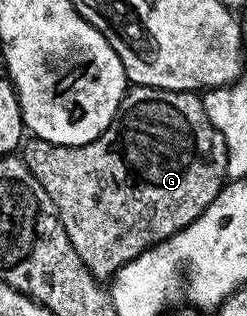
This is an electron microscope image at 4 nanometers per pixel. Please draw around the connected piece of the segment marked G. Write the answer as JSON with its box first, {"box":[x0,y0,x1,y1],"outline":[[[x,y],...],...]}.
{"box":[20,87,228,282],"outline":[[[131,87],[122,97],[112,122],[92,142],[80,146],[60,146],[47,140],[30,138],[23,143],[20,155],[28,166],[32,178],[36,178],[36,182],[40,182],[40,186],[44,186],[48,198],[52,198],[54,211],[57,212],[60,222],[68,234],[68,242],[72,244],[72,250],[76,250],[76,254],[82,259],[86,269],[99,282],[109,281],[114,273],[120,271],[128,262],[135,260],[144,250],[160,243],[161,240],[167,240],[169,236],[175,236],[176,233],[184,231],[192,221],[200,218],[200,214],[204,214],[206,207],[220,194],[220,190],[228,180],[226,143],[220,132],[216,130],[216,126],[212,126],[202,105],[202,97],[198,92],[173,92],[159,88]]]}

